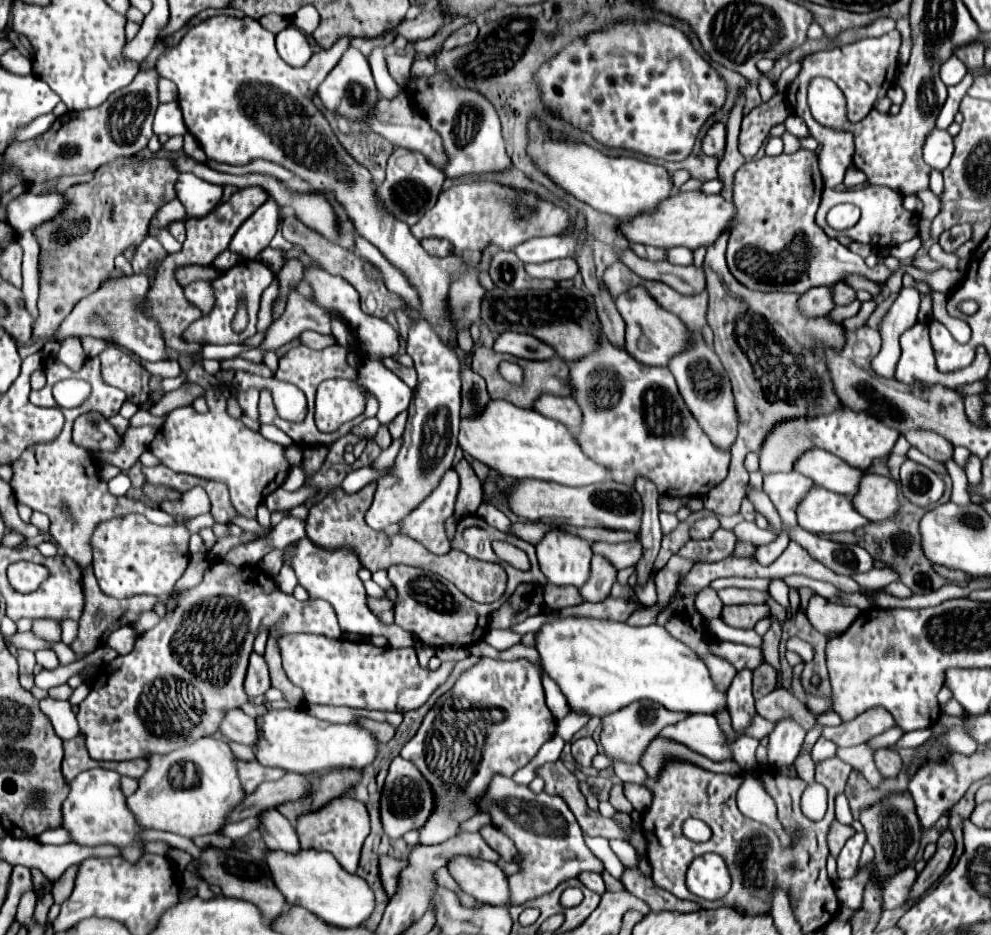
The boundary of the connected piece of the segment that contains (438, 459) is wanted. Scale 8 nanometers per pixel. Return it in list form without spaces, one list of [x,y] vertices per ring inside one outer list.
[[[419,318],[409,330],[407,338],[407,354],[415,362],[417,370],[417,388],[413,392],[413,400],[409,404],[409,420],[403,434],[401,450],[393,462],[393,478],[383,476],[377,480],[375,498],[365,514],[365,522],[381,532],[387,526],[401,522],[433,488],[437,488],[443,474],[453,466],[453,456],[457,448],[457,432],[459,432],[459,406],[461,406],[461,362],[453,350],[449,350],[433,328]]]

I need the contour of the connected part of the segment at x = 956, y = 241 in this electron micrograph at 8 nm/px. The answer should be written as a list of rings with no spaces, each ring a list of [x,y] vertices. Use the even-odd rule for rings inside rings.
[[[959,224],[959,226],[953,226],[947,232],[943,232],[941,238],[939,238],[939,244],[945,252],[955,252],[967,240],[971,240],[971,226],[969,224]]]

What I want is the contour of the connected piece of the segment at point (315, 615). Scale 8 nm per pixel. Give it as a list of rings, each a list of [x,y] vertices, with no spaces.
[[[221,560],[213,562],[203,582],[191,590],[179,590],[171,596],[175,608],[149,632],[141,634],[127,656],[117,656],[91,682],[89,696],[79,704],[79,726],[87,736],[89,754],[95,760],[135,760],[151,754],[167,754],[187,746],[203,736],[217,732],[227,710],[247,702],[243,680],[249,654],[257,634],[280,625],[282,636],[295,633],[323,634],[339,638],[341,630],[333,608],[323,600],[299,602],[279,590],[275,580],[257,566],[233,568]]]

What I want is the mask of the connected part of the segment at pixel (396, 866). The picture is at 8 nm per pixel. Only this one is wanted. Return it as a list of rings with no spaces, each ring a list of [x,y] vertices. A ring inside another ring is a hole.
[[[389,854],[379,856],[379,872],[381,872],[381,884],[385,888],[387,898],[395,896],[401,880],[401,872],[407,868],[407,860],[397,860]]]

